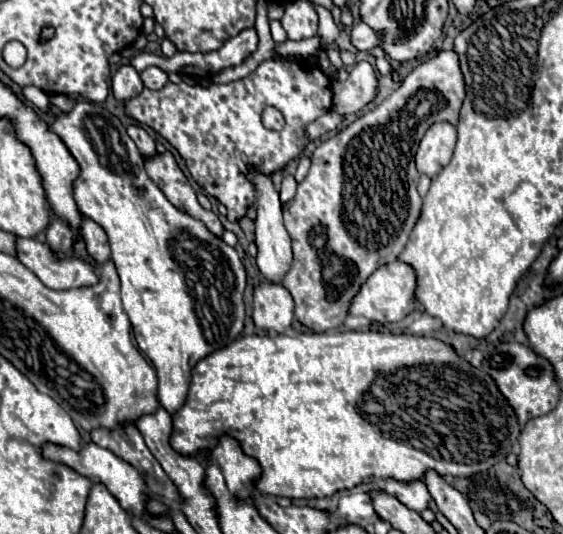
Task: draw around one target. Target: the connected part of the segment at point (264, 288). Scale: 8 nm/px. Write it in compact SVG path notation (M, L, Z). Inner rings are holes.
M263 282L253 292L253 322L257 328L283 334L293 324L293 298L281 284Z

